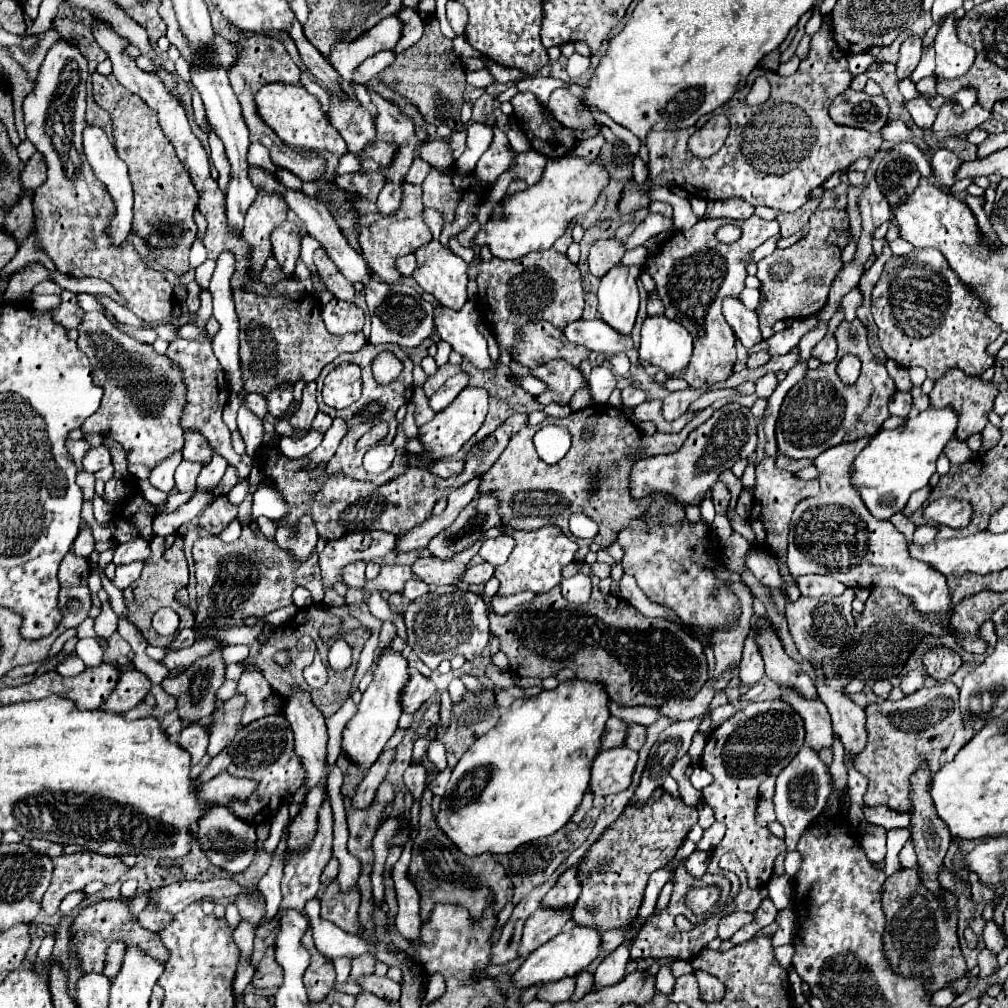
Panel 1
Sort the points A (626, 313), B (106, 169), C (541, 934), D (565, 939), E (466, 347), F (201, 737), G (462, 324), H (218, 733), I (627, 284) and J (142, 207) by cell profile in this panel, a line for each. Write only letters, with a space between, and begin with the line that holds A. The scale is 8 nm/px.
A I
B
C
D
E G
F
H
J

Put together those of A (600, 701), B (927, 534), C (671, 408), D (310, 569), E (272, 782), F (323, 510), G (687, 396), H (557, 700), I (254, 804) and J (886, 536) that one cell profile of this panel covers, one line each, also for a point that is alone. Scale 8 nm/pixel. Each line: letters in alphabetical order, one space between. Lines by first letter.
A H
B
C G
D
E I
F
J

